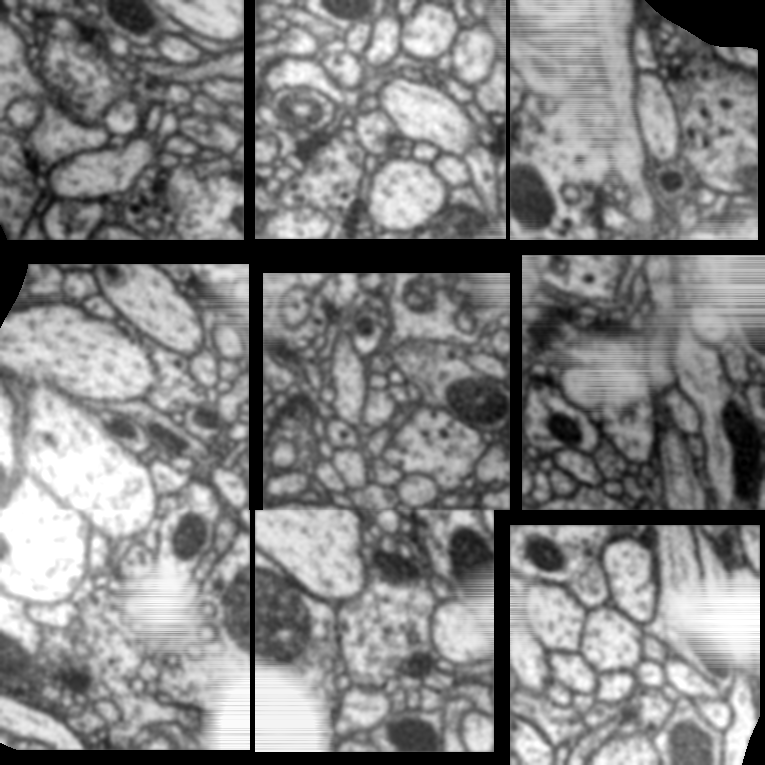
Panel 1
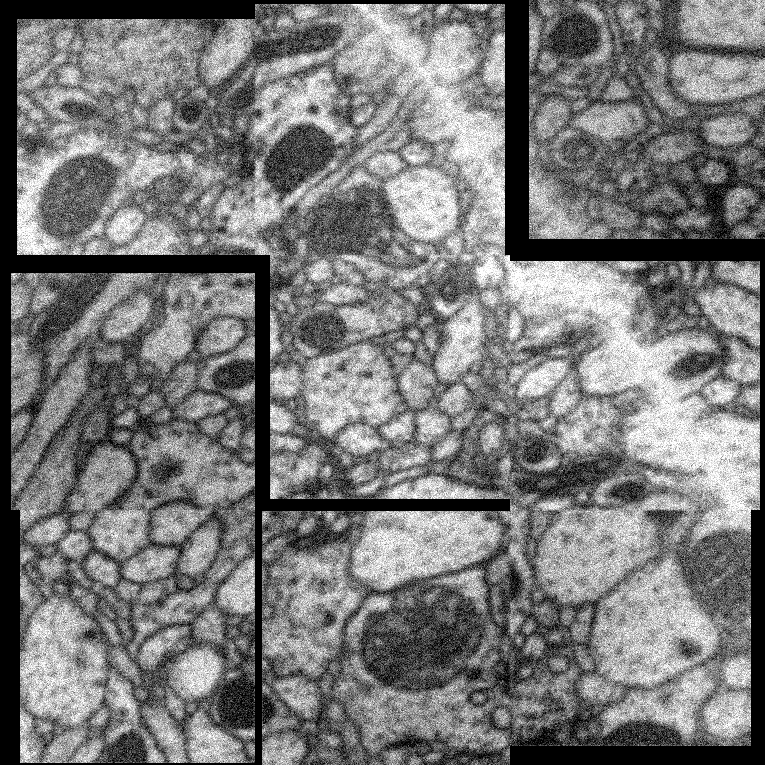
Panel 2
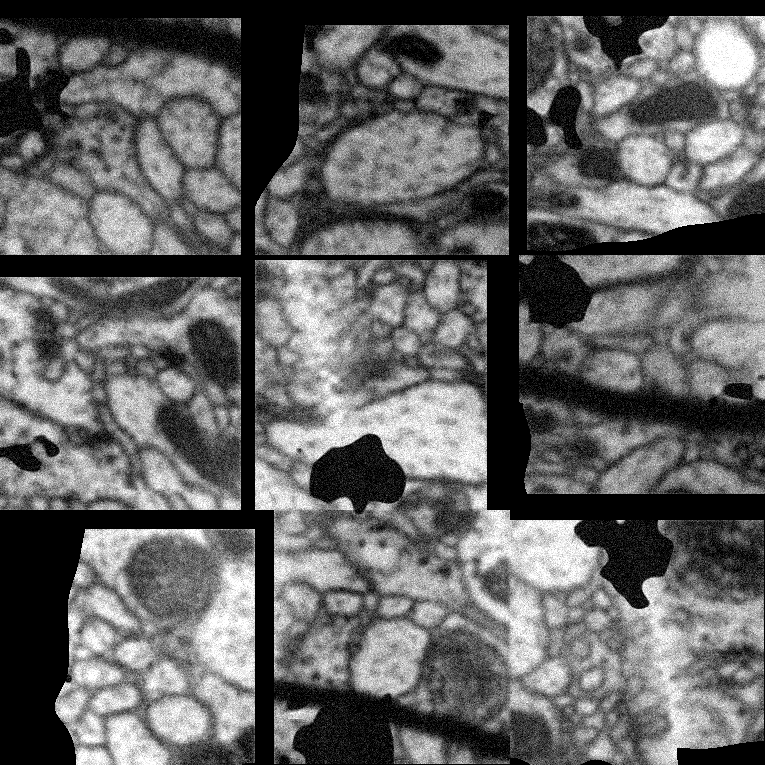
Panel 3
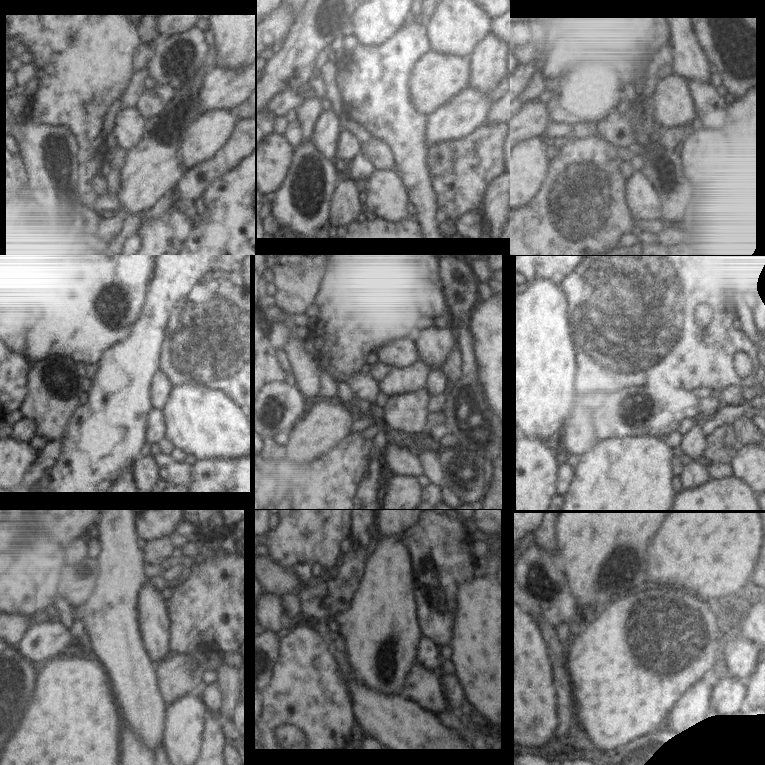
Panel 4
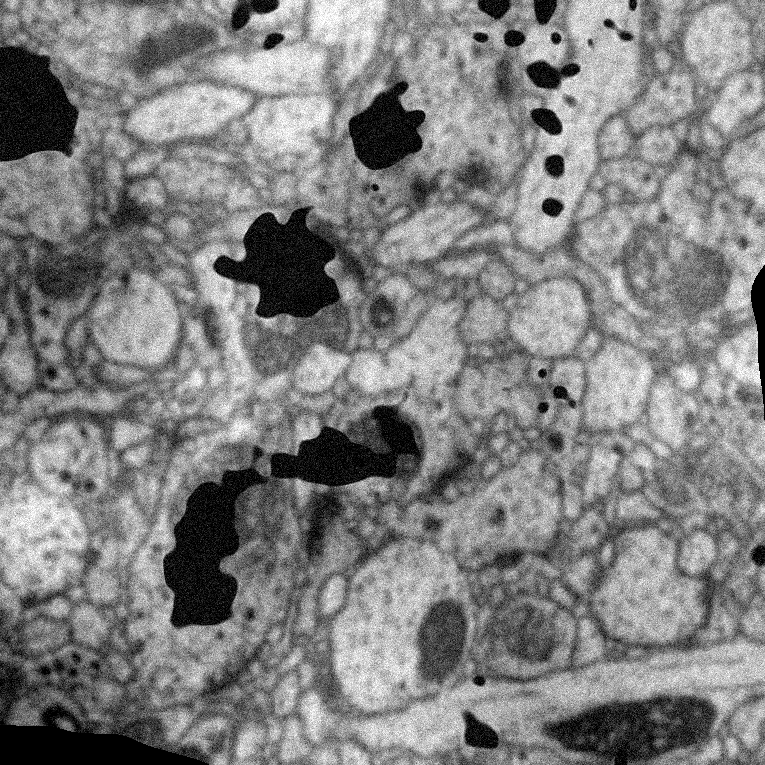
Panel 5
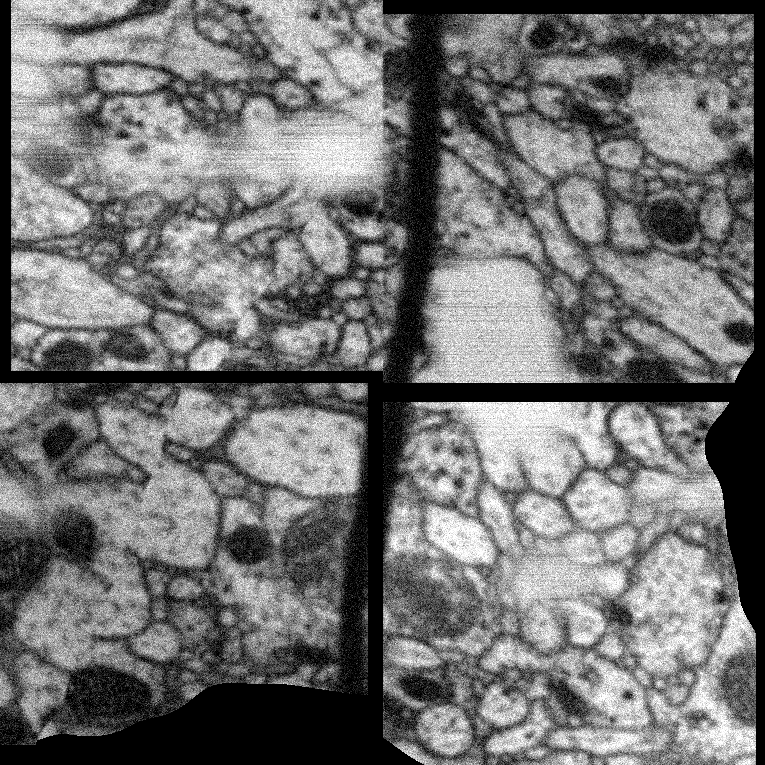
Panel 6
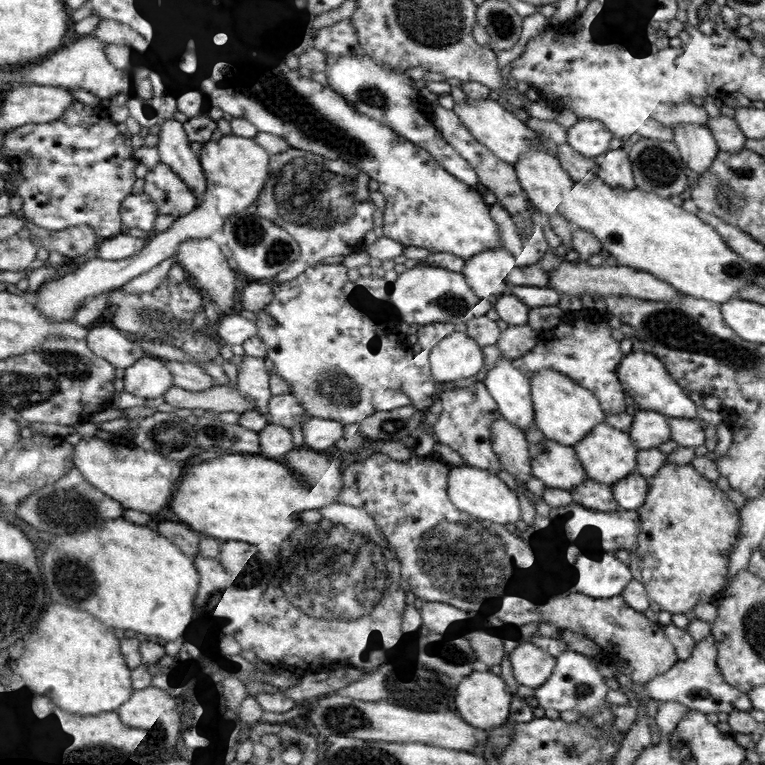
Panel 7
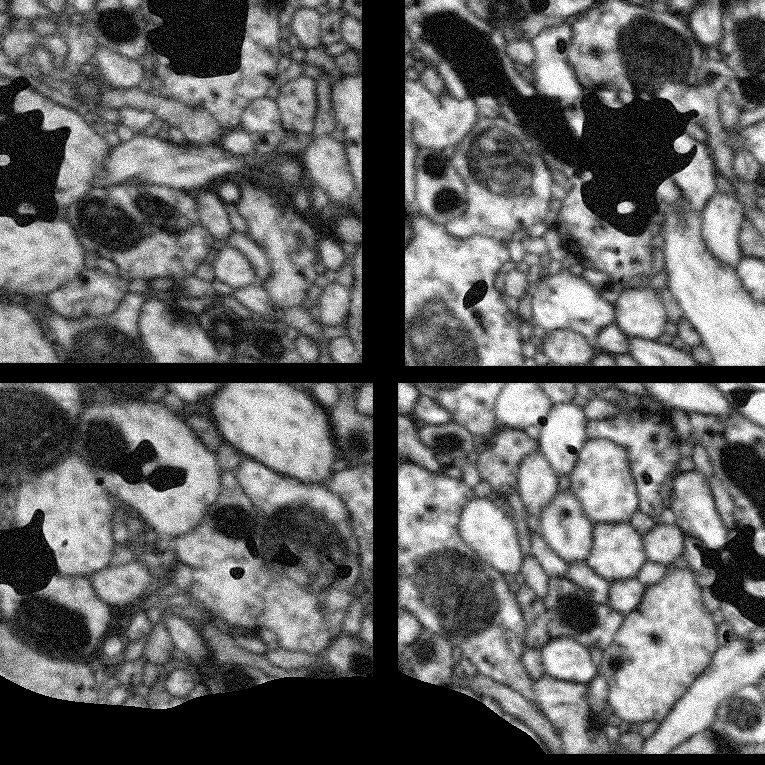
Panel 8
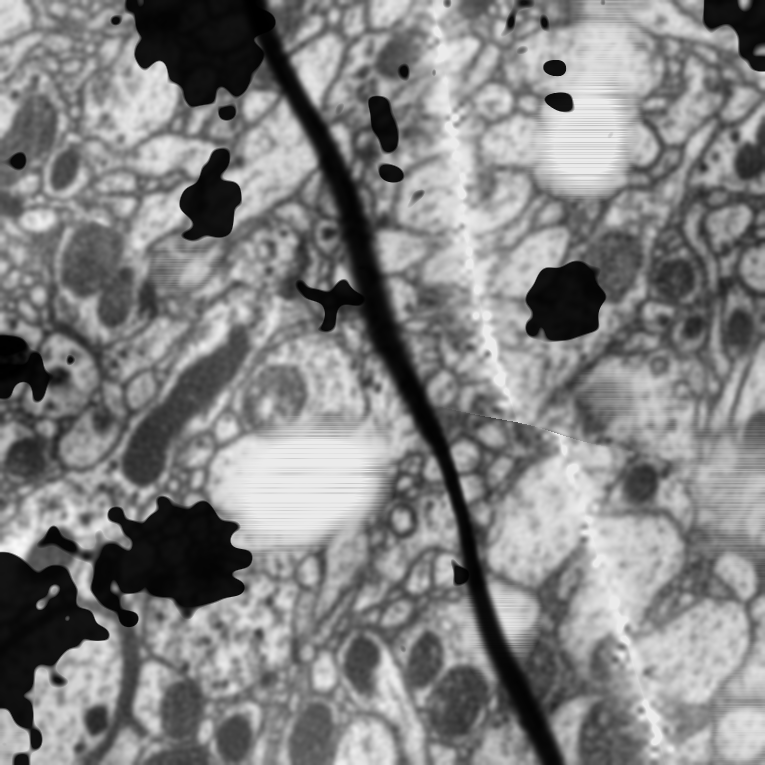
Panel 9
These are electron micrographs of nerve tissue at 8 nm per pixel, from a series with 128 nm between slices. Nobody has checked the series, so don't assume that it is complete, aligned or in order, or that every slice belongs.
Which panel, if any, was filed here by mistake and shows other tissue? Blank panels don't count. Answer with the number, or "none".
5

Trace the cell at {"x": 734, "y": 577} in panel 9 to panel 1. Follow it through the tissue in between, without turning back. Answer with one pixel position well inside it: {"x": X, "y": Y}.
{"x": 56, "y": 616}

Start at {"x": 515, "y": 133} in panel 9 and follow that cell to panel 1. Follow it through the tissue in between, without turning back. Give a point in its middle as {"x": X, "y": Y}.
{"x": 611, "y": 641}

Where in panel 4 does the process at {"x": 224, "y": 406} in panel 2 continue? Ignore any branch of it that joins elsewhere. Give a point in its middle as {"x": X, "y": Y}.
{"x": 325, "y": 136}

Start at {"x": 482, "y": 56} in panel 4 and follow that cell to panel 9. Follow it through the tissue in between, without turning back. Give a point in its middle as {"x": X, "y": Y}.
{"x": 490, "y": 201}

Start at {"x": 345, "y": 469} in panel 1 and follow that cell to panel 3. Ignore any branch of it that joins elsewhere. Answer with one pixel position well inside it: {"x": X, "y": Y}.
{"x": 417, "y": 317}

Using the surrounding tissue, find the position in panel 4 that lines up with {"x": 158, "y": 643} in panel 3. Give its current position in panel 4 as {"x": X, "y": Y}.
{"x": 728, "y": 638}

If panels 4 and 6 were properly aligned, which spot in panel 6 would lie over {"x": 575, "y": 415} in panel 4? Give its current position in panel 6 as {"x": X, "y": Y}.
{"x": 251, "y": 480}

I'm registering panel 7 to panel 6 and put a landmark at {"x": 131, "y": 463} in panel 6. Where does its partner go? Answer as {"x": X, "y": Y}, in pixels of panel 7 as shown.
{"x": 115, "y": 495}

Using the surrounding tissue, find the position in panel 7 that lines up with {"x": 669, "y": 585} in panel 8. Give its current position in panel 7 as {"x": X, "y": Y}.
{"x": 658, "y": 466}

